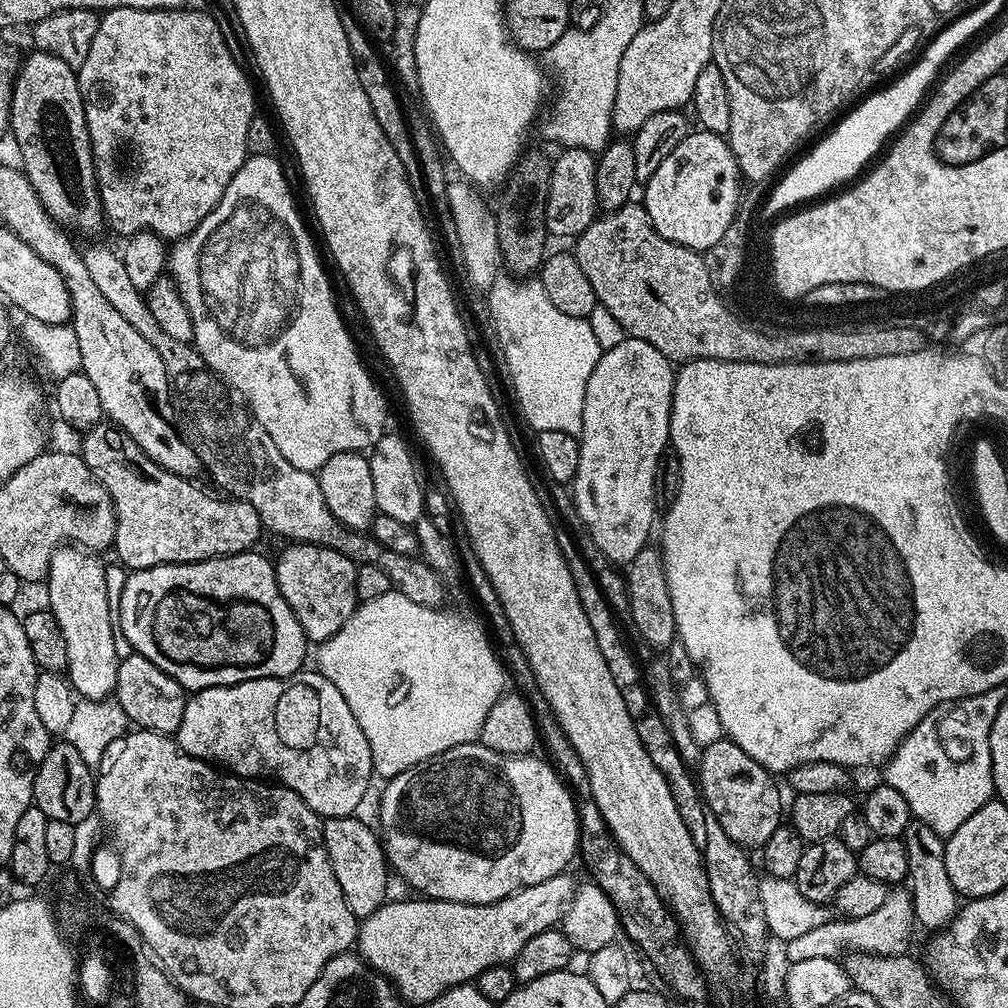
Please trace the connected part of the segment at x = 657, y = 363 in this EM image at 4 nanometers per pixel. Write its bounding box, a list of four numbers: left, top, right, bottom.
[570,339,676,566]

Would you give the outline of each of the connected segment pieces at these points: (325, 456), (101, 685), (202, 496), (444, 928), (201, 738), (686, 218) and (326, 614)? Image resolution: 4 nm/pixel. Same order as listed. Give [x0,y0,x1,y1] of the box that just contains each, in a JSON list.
[[166,155,385,474],[46,546,118,700],[78,422,262,572],[358,874,577,1006],[174,670,373,818],[642,130,742,254],[274,542,358,646]]

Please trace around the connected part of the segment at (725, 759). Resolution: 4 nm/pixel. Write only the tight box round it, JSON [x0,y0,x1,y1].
[698,738,782,850]

